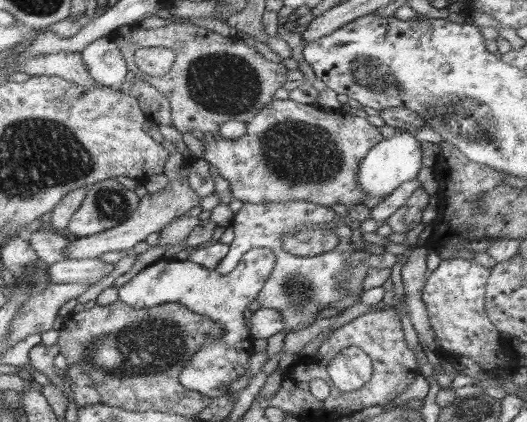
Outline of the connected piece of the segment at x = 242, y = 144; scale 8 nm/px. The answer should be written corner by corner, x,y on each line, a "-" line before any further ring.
270,100
248,124
246,124
246,134
240,136
238,140
222,140
218,138
216,142
212,144
204,144
204,156
202,160
210,166
214,166
218,170
218,176
222,176
224,180
230,182
230,190
232,190
232,200
240,200
242,204
286,204
286,202
298,202
298,200
304,200
304,202
314,202
318,206
326,206
330,208
332,204
342,204
346,206
346,210
350,208
356,208
358,204
362,204
368,196
368,192
364,192
358,184
358,170
360,170
360,162
364,160
364,156
380,142
384,140
384,136
380,134
380,130
372,124
368,124
366,118
356,118
356,116
350,116
350,114
344,114
344,112
338,112
338,110
318,110
316,106
310,106
310,104
300,104
300,102
294,102
294,100

